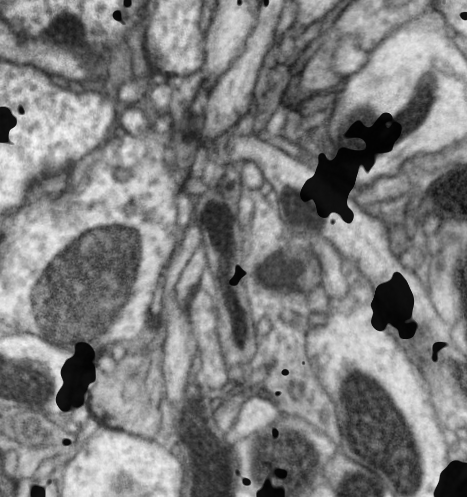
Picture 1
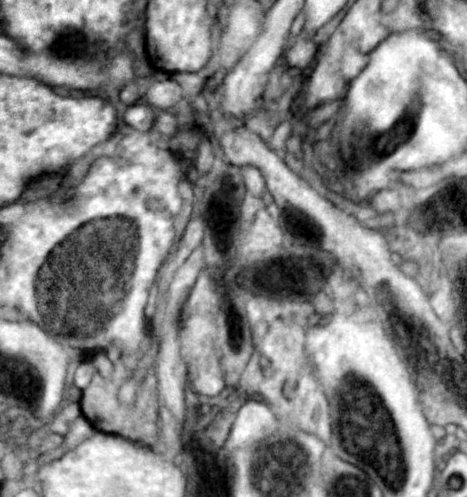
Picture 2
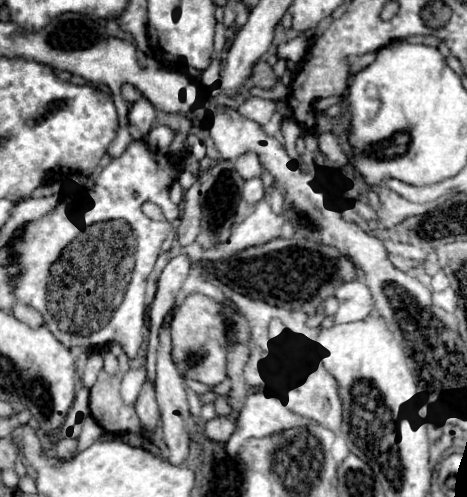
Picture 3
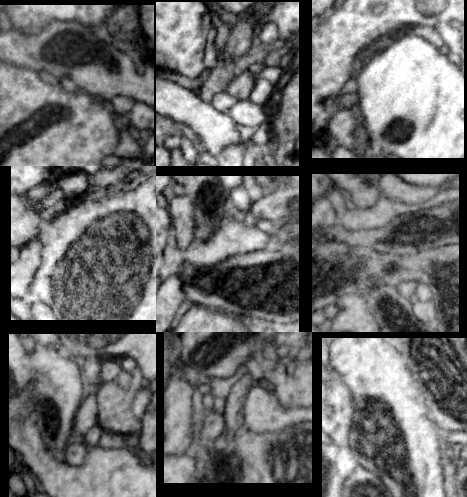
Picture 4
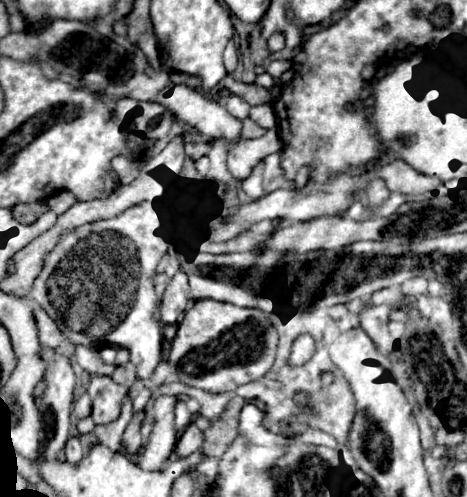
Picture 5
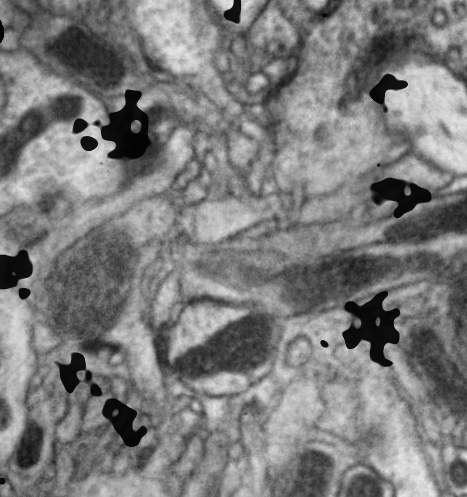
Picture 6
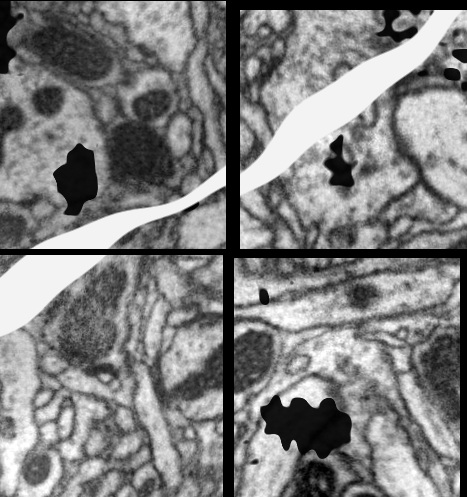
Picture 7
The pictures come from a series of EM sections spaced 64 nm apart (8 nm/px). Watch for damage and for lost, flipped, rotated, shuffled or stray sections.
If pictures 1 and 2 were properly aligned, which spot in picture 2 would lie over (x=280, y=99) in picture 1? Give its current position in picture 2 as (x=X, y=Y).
(x=288, y=107)

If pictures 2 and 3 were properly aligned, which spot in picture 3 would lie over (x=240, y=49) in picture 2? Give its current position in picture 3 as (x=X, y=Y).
(x=234, y=39)

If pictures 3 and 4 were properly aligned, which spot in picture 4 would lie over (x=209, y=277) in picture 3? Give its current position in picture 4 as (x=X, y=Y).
(x=208, y=292)

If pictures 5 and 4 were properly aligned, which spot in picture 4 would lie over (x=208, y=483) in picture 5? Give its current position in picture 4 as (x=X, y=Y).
(x=221, y=475)

